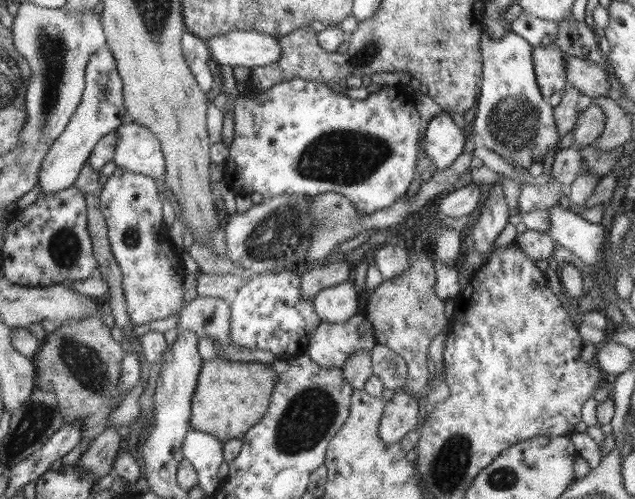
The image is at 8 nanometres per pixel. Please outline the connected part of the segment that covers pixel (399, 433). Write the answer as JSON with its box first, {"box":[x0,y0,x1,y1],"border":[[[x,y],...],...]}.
{"box":[377,390,420,444],"border":[[[408,390],[396,392],[388,401],[380,417],[379,428],[377,429],[378,438],[384,444],[396,444],[411,430],[418,429],[420,420],[418,419],[418,396]]]}

